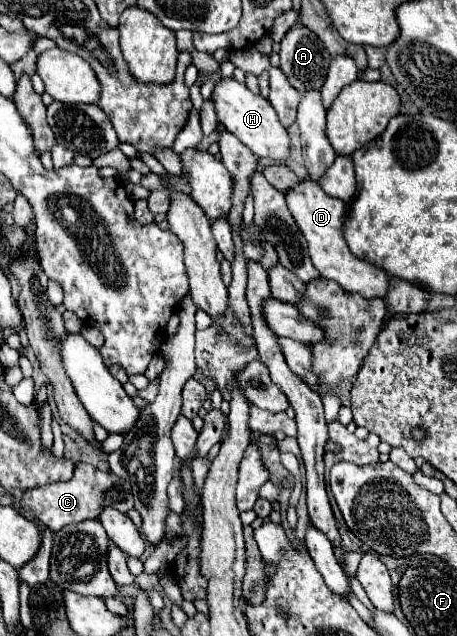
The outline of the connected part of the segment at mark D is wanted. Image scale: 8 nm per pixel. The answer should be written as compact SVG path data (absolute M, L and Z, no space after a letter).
M310 178L298 182L284 196L286 196L286 204L288 204L290 214L294 216L300 232L304 234L304 238L308 242L312 264L316 266L320 276L338 282L346 292L356 292L356 294L360 294L364 298L376 298L376 296L382 298L382 294L386 292L388 274L384 274L384 270L378 270L376 266L370 266L364 260L354 258L352 252L348 250L346 242L344 242L342 230L344 230L344 220L346 220L348 204L338 200L338 198L328 196Z

